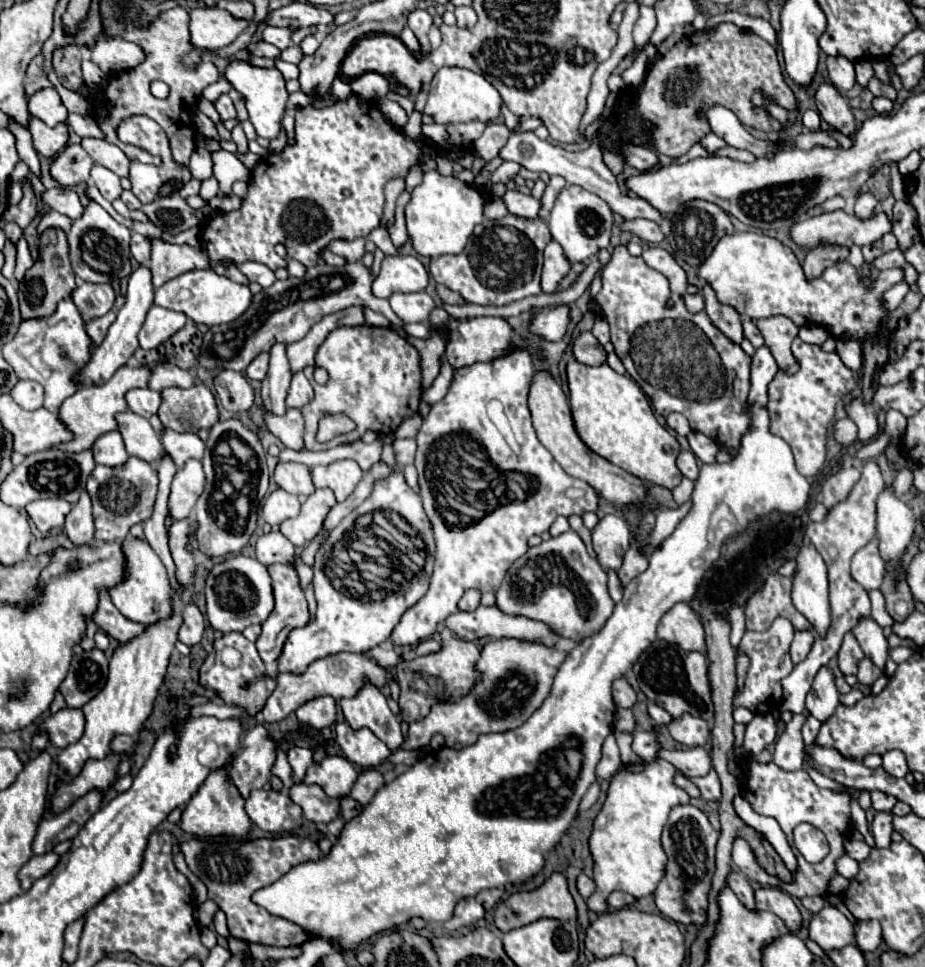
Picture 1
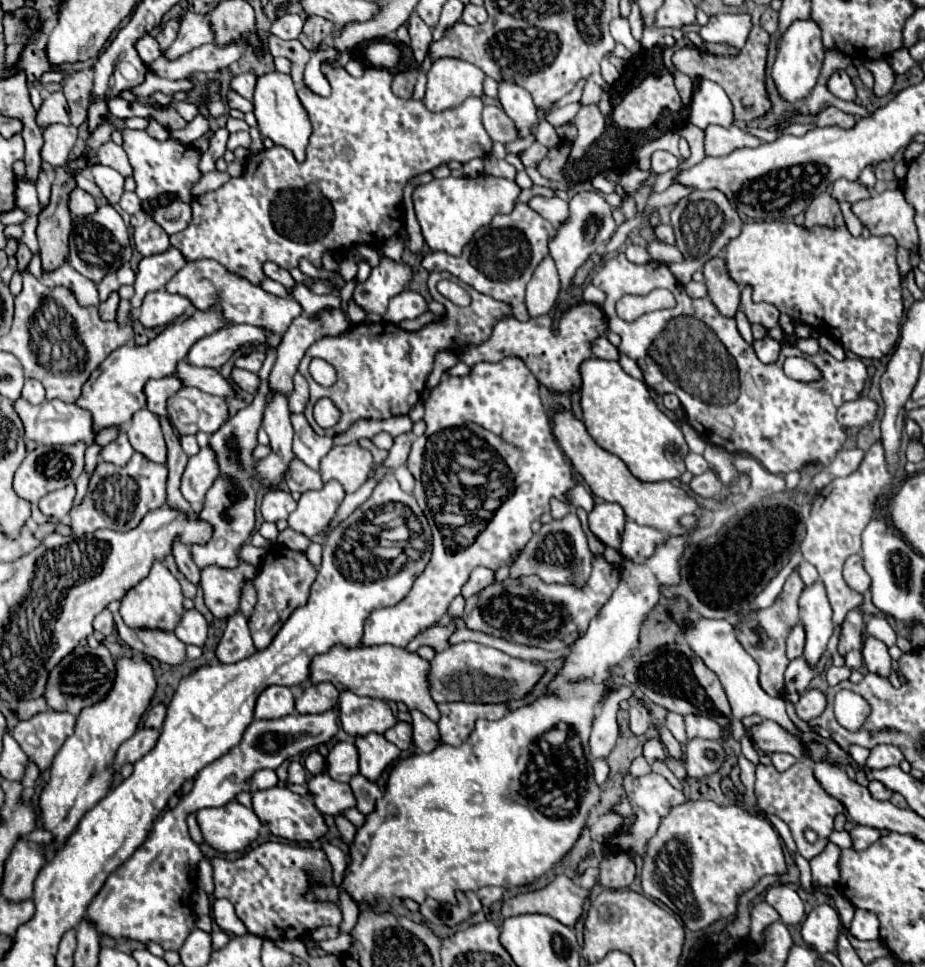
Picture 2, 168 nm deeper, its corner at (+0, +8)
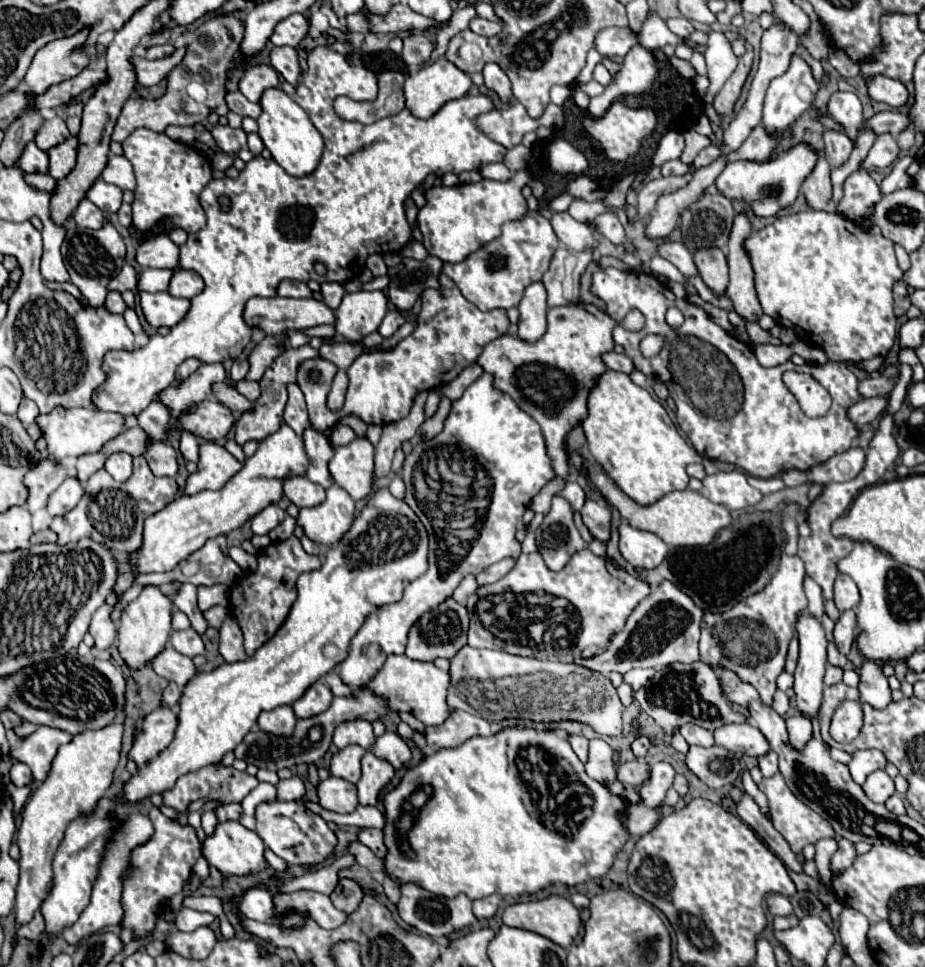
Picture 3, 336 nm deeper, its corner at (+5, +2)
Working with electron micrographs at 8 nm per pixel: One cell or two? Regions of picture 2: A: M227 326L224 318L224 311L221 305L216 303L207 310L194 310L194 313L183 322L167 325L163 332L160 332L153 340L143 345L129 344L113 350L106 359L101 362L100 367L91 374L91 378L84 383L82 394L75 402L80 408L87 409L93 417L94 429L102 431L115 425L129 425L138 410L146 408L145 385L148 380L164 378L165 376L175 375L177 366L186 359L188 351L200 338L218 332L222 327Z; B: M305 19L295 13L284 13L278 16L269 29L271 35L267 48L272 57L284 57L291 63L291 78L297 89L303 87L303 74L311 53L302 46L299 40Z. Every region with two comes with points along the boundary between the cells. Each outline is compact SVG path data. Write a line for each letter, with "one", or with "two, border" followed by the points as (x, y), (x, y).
A: one
B: two, border (271, 35), (277, 35), (282, 39), (296, 39)

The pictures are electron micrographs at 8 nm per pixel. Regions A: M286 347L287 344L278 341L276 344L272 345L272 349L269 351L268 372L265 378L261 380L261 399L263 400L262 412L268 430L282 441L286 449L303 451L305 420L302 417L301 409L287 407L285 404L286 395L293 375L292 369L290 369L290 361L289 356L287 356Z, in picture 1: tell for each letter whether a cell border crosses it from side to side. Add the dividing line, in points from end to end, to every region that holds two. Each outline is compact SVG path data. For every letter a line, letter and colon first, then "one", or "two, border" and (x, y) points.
A: two, border (287, 407), (281, 414), (275, 413), (270, 409), (263, 409)

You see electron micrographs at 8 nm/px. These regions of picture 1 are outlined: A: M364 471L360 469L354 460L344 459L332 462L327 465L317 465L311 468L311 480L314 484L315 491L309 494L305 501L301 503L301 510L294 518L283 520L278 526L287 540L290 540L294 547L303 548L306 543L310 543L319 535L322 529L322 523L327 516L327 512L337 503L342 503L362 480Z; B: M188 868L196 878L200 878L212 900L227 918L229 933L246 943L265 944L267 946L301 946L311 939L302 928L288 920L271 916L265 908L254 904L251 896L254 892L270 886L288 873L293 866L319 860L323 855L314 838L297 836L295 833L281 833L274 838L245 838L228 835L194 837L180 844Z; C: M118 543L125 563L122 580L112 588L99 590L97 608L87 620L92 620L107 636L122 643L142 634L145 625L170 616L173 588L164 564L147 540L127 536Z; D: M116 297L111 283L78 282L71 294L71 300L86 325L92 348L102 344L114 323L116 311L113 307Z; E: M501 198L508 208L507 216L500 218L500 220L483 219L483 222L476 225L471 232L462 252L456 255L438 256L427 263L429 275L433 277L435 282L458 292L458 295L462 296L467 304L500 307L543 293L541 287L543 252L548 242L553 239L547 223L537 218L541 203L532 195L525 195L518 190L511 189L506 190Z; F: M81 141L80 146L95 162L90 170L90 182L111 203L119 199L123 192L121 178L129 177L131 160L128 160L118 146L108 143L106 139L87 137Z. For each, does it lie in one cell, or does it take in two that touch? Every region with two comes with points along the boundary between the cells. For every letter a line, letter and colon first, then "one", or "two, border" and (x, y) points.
A: two, border (315, 489), (327, 487), (334, 494), (336, 503)
B: one
C: two, border (107, 589), (110, 601), (124, 615), (144, 625)
D: two, border (113, 310), (110, 309), (85, 323)
E: two, border (508, 213), (522, 217), (536, 217)
F: two, border (95, 163), (105, 165), (120, 178)

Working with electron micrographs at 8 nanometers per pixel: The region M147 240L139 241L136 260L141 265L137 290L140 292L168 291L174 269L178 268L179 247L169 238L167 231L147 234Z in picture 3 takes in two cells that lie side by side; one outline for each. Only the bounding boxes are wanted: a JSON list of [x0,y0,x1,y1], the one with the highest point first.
[[136,231,179,269],[137,269,172,292]]

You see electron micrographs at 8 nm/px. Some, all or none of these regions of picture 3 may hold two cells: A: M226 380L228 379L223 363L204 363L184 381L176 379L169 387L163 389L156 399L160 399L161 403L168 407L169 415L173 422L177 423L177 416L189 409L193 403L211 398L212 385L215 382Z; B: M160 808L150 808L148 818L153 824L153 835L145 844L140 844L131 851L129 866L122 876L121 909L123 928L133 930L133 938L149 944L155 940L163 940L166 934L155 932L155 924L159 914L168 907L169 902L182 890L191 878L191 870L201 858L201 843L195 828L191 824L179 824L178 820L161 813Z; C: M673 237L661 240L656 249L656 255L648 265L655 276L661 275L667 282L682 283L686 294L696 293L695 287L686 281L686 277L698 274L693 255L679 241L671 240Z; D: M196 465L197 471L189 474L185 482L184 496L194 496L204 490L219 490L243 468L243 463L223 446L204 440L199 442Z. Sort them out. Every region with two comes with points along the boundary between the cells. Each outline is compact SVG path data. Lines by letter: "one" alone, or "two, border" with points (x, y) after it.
A: one
B: one
C: two, border (656, 255), (660, 255), (670, 261), (685, 277)
D: one

